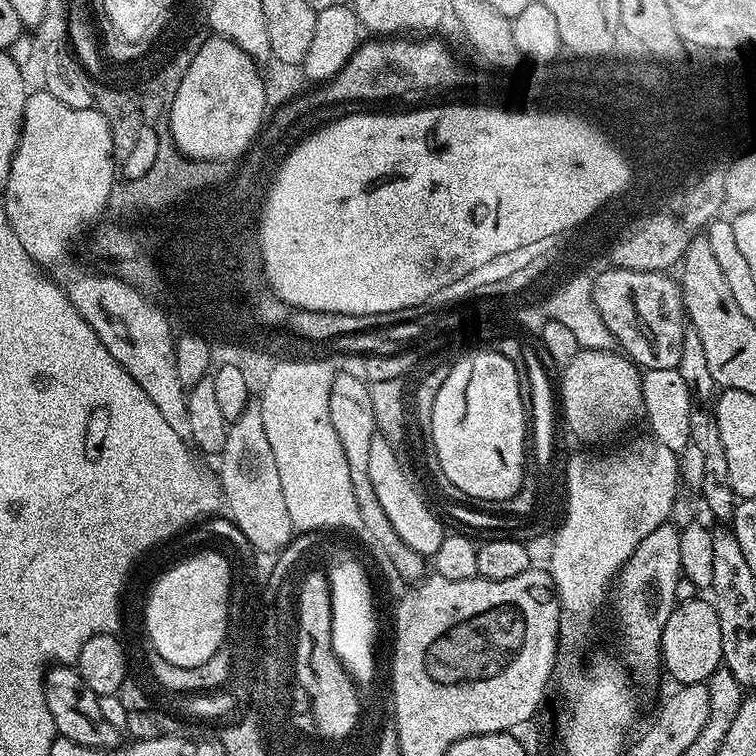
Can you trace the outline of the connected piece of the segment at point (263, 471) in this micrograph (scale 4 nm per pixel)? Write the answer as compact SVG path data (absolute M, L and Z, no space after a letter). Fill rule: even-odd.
M249 402L240 417L229 423L226 446L222 446L218 463L218 483L232 523L257 552L279 553L285 549L294 539L294 529L290 522L290 510L286 510L282 478L278 478L278 462L274 462L274 450L270 450L270 438L266 438L259 403Z

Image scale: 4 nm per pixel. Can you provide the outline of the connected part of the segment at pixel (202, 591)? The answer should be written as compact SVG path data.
M219 551L200 552L173 568L168 568L152 584L148 605L144 608L144 626L147 640L153 649L174 662L174 666L202 666L224 645L222 610L231 590L228 557Z

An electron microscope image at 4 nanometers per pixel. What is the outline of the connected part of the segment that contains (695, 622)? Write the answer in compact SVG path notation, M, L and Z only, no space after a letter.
M697 598L676 605L662 630L660 658L663 671L668 671L677 685L702 684L716 673L722 664L722 630L711 599Z

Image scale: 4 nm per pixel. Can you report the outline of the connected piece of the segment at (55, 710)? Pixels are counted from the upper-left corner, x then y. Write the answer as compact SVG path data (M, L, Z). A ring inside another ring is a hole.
M66 664L49 667L44 673L44 693L50 718L54 718L57 737L87 748L121 747L121 729L110 726L109 720L102 714L100 697L94 694L94 690L90 690L90 686L86 686L86 678L82 678L75 667Z

